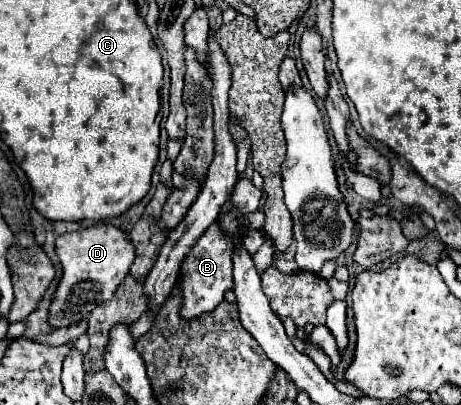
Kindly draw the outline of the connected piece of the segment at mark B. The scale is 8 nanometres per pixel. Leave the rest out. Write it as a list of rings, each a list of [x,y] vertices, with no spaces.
[[[219,222],[211,224],[207,232],[193,244],[189,254],[185,256],[181,270],[179,270],[179,280],[177,286],[181,288],[183,294],[183,306],[181,306],[181,318],[193,320],[205,312],[211,312],[225,300],[225,292],[233,290],[233,240],[221,232]]]

